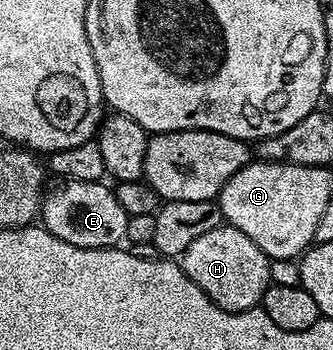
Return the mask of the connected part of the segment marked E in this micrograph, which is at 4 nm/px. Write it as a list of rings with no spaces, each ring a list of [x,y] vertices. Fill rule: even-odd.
[[[69,180],[60,184],[45,193],[39,217],[44,229],[66,244],[87,250],[116,248],[127,239],[129,216],[122,204],[118,204],[116,191],[111,185],[104,186],[103,181],[84,183]]]

